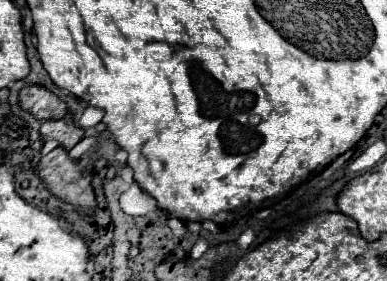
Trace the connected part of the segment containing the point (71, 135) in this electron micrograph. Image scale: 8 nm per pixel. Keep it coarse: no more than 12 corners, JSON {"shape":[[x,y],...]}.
{"shape":[[73,114],[59,120],[45,120],[43,140],[55,138],[71,150],[83,138]]}

